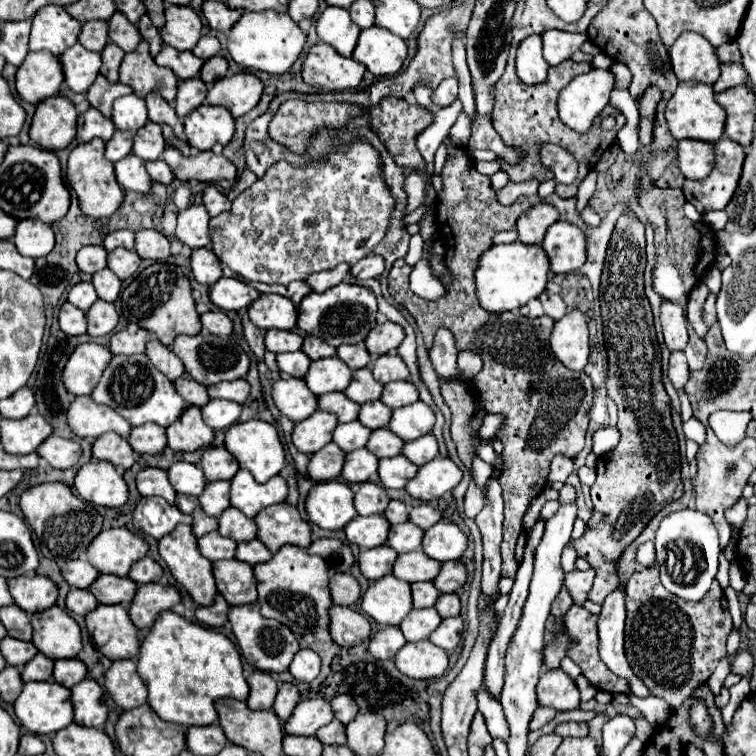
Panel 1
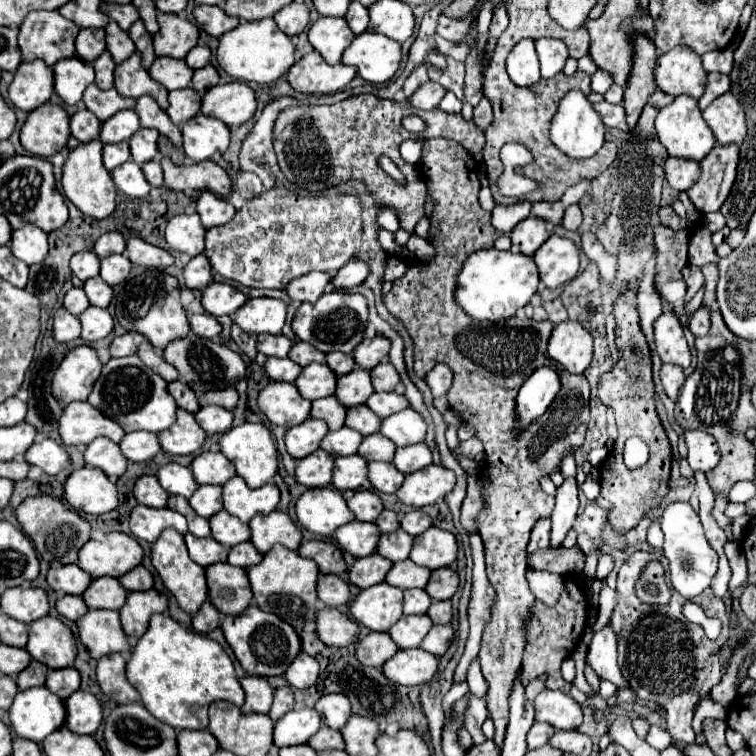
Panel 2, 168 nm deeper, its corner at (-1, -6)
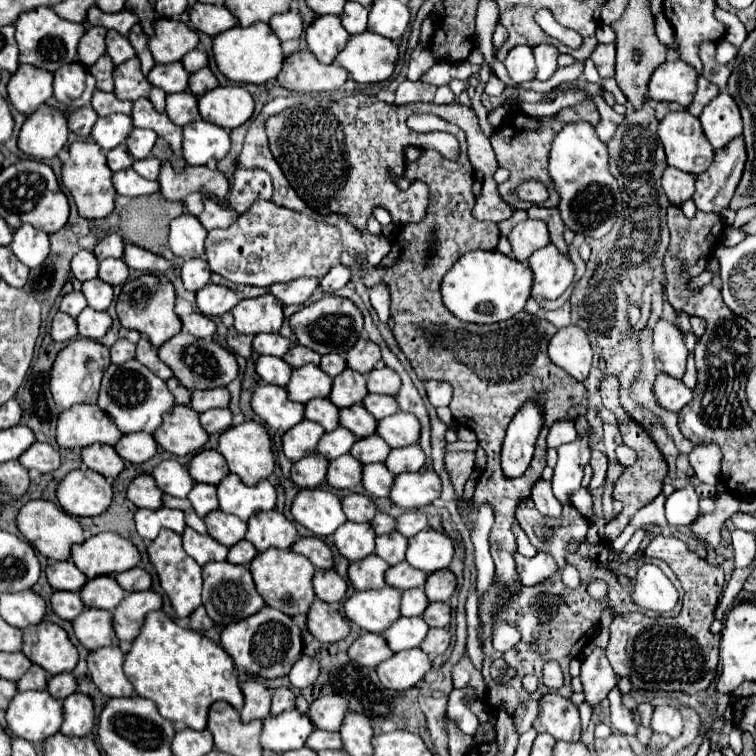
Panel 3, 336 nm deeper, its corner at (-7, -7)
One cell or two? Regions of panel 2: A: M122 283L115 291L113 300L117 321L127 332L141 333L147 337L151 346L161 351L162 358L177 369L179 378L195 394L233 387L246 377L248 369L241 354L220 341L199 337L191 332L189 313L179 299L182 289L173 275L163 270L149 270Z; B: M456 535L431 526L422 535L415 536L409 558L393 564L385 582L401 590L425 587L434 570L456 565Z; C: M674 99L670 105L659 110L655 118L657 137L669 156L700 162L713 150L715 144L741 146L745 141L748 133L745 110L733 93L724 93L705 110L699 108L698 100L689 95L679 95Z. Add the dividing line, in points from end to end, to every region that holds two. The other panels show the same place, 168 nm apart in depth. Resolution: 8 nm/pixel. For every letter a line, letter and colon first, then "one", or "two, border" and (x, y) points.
A: two, border (190, 331), (183, 338), (171, 340), (164, 347), (163, 351)
B: two, border (409, 558), (421, 566), (432, 571)
C: two, border (702, 110), (701, 117), (712, 131), (713, 138), (717, 143)

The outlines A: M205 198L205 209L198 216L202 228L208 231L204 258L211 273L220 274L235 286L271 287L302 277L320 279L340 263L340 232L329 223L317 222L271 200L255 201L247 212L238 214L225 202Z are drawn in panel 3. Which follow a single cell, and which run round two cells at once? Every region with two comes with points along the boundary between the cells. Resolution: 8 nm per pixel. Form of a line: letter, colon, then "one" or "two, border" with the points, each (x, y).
A: two, border (240, 214), (227, 227), (214, 228), (208, 231)

